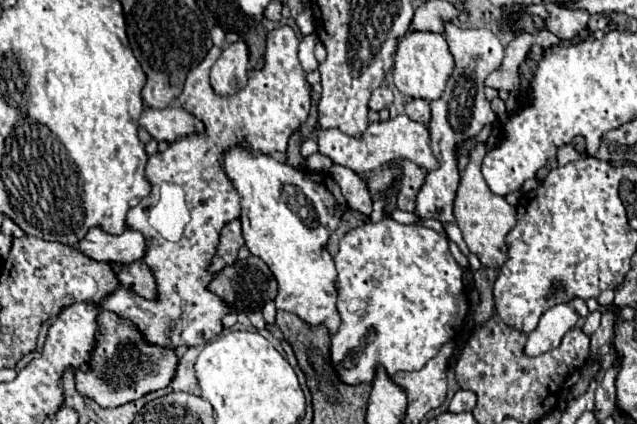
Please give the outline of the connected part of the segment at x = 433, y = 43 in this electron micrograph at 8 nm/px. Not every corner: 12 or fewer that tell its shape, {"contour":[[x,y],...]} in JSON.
{"contour":[[410,32],[394,56],[406,96],[438,100],[454,58],[442,34]]}

